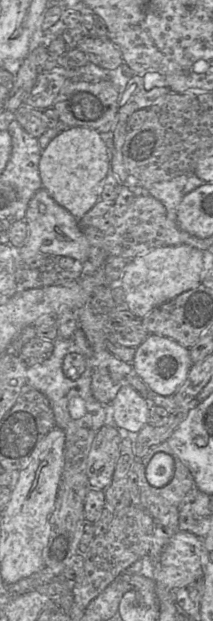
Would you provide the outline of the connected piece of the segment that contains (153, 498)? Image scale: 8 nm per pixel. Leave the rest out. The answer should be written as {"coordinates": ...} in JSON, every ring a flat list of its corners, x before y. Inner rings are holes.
{"coordinates":[[167,442,151,448,149,453,140,461,138,470,138,485,140,506,152,517,157,517,159,508,167,506,178,506,188,492,195,487,193,476,190,470,172,451],[157,453,166,453,174,460,175,470,171,481,164,487,153,487,146,478,148,463]]}

